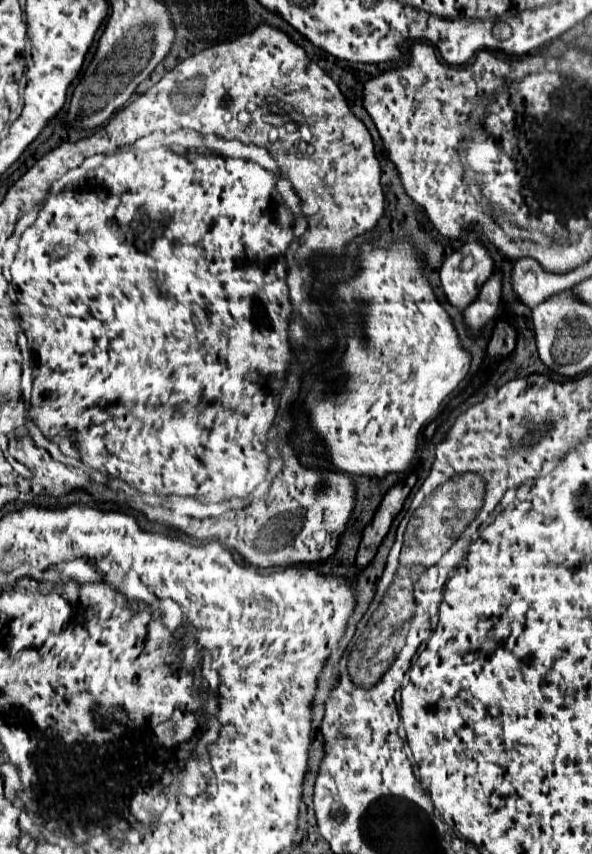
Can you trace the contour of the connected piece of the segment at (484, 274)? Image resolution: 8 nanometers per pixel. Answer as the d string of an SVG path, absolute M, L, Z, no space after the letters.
M470 232L468 242L448 256L440 268L440 284L446 300L466 310L474 298L478 298L478 290L492 274L492 258L484 246L476 242L476 234Z

